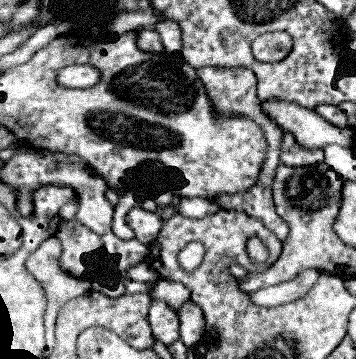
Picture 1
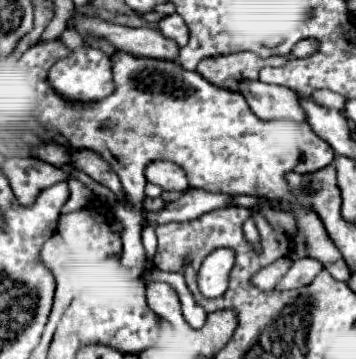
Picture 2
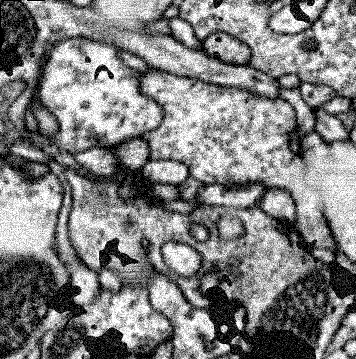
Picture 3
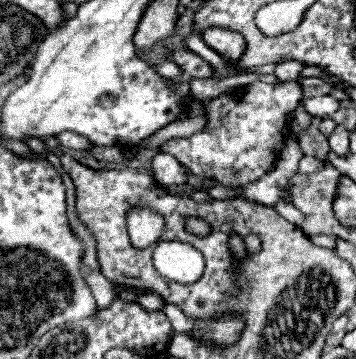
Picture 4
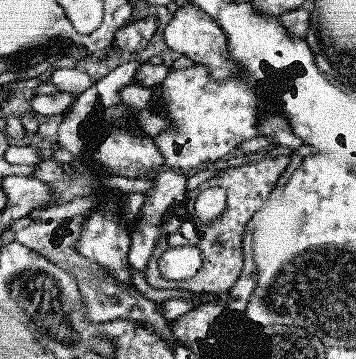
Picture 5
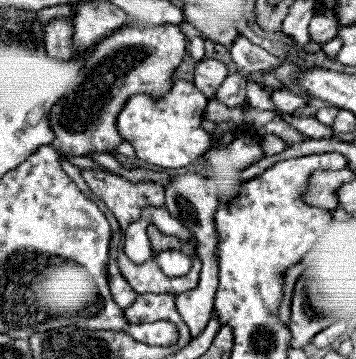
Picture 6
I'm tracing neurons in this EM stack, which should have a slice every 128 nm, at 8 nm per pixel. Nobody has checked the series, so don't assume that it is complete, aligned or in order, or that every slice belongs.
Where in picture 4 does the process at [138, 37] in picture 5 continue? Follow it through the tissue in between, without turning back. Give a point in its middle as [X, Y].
[230, 45]

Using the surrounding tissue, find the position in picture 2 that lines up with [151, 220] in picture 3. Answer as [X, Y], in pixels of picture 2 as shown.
[151, 220]

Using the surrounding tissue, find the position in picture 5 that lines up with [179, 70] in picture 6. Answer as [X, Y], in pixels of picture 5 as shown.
[176, 70]

